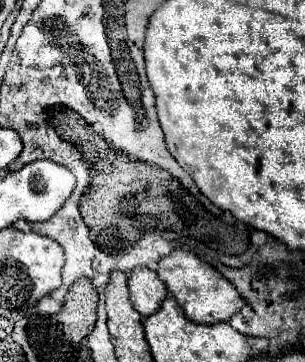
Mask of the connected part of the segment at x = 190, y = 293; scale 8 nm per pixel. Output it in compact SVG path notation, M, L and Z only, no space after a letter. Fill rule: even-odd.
M175 248L171 254L159 260L157 276L167 284L169 292L175 296L177 304L185 310L185 316L199 324L213 324L213 322L229 322L229 318L243 306L243 300L239 300L239 294L235 294L235 288L223 280L223 276L197 258L193 252Z

